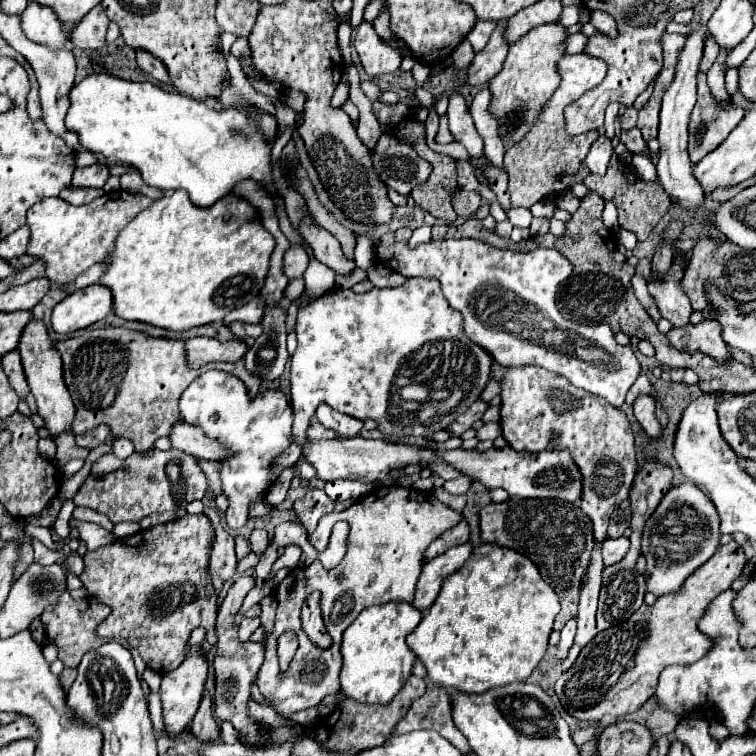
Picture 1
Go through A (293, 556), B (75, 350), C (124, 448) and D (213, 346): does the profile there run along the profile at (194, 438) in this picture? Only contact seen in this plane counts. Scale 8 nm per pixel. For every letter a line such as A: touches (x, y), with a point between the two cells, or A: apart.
A: apart
B: touches (172, 425)
C: apart
D: apart

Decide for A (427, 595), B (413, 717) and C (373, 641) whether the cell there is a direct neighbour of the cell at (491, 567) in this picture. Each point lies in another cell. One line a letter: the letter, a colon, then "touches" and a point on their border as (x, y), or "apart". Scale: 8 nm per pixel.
A: touches (446, 578)
B: touches (442, 687)
C: touches (410, 632)

